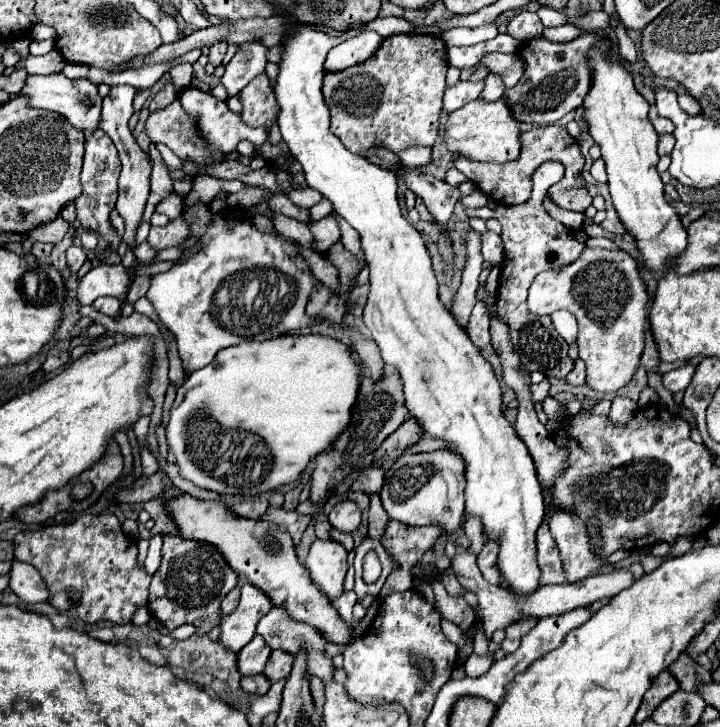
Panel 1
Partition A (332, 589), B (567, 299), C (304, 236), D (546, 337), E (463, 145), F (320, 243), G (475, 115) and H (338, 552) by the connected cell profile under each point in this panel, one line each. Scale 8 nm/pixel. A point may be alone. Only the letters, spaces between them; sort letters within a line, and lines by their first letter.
A H
B
C
D
E G
F

